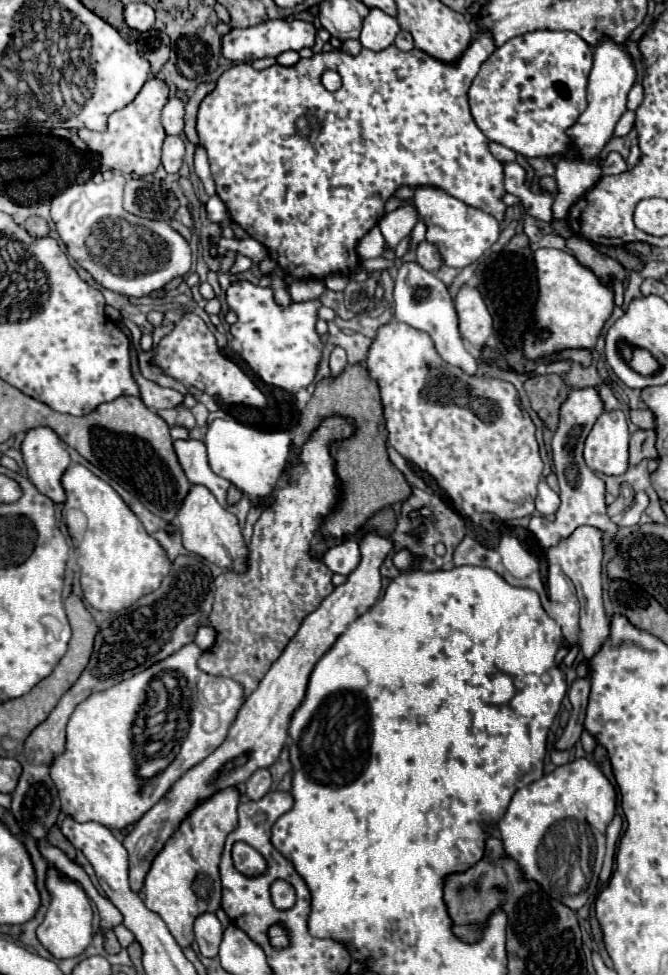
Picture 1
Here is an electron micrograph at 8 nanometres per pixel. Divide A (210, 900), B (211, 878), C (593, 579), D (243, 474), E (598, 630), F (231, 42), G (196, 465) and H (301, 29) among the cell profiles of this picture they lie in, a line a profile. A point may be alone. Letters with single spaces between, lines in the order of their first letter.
A B
C E
D
F H
G

